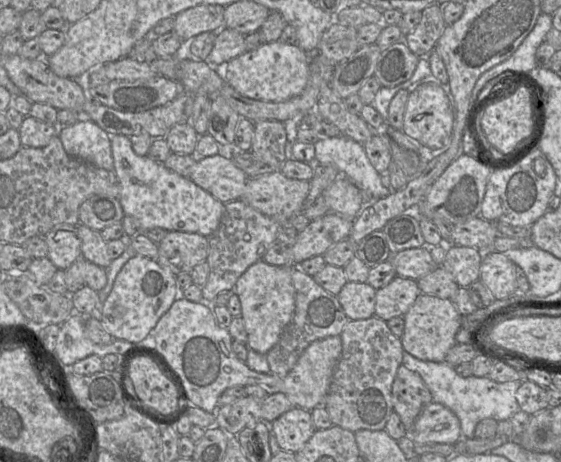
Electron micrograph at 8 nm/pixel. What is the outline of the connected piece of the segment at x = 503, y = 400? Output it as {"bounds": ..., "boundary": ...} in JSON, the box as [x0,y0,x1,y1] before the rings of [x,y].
{"bounds":[402,351,522,438],"boundary":[[[404,351],[402,364],[418,373],[429,389],[434,402],[440,403],[453,411],[460,420],[461,438],[475,438],[476,425],[483,419],[492,418],[496,421],[510,420],[520,410],[516,399],[516,391],[522,380],[499,383],[488,376],[462,377],[455,367],[446,362],[423,361]]]}

